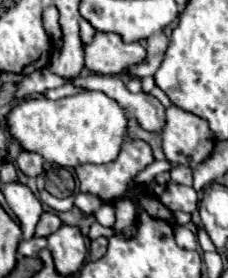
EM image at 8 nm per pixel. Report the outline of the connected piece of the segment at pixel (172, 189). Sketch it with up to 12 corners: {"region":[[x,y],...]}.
{"region":[[168,183],[160,197],[170,211],[194,213],[194,187]]}

